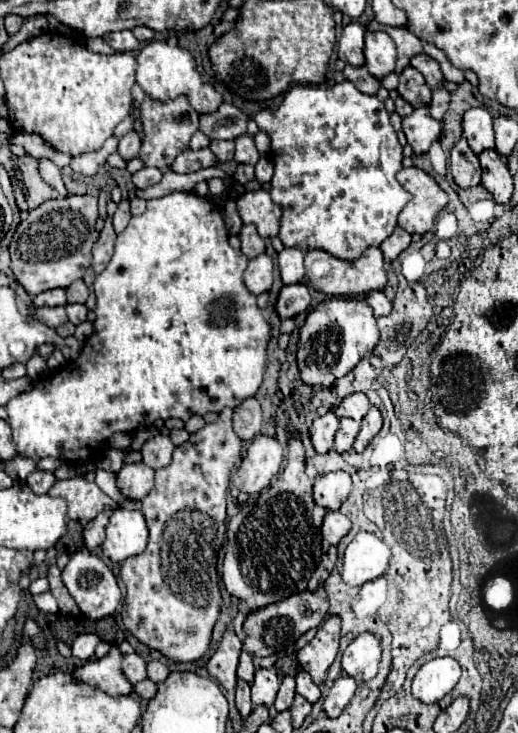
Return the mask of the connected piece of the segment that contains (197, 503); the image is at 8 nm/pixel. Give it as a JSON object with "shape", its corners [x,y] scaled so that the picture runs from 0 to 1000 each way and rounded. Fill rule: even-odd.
{"shape":[[[431,558],[415,577],[396,580],[373,591],[353,607],[338,610],[330,634],[299,643],[299,664],[272,683],[276,703],[288,719],[288,741],[272,757],[249,760],[234,768],[234,790],[245,801],[237,823],[237,853],[288,885],[311,888],[319,896],[361,905],[384,899],[407,874],[411,853],[427,834],[427,809],[419,798],[419,752],[434,733],[434,681],[442,648],[465,621],[465,599],[446,583],[450,558]]]}

